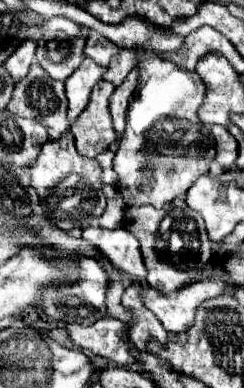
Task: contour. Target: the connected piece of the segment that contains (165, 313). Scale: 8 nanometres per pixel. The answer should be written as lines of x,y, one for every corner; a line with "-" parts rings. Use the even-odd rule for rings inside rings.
200,280
184,286
168,296
156,290
144,290
143,302
156,314
168,332
186,332
194,324
196,308
208,300
224,294
226,286
218,280

